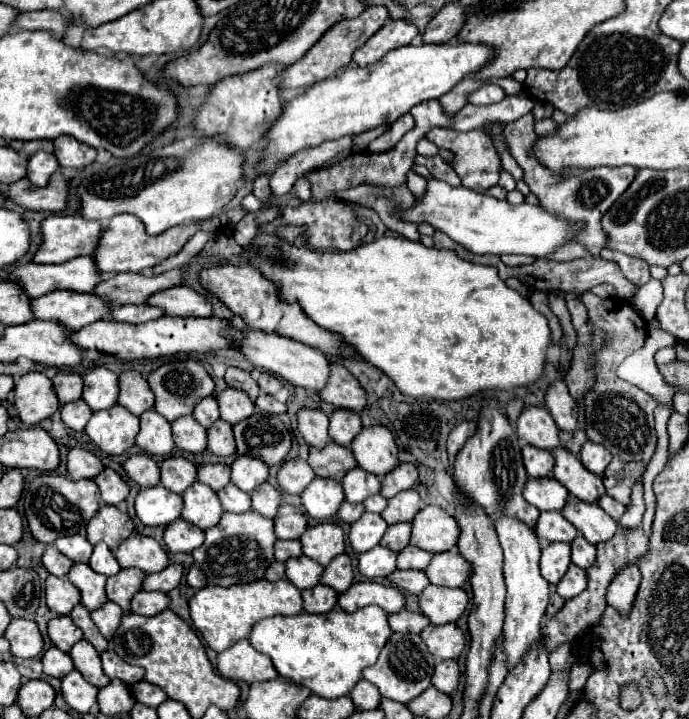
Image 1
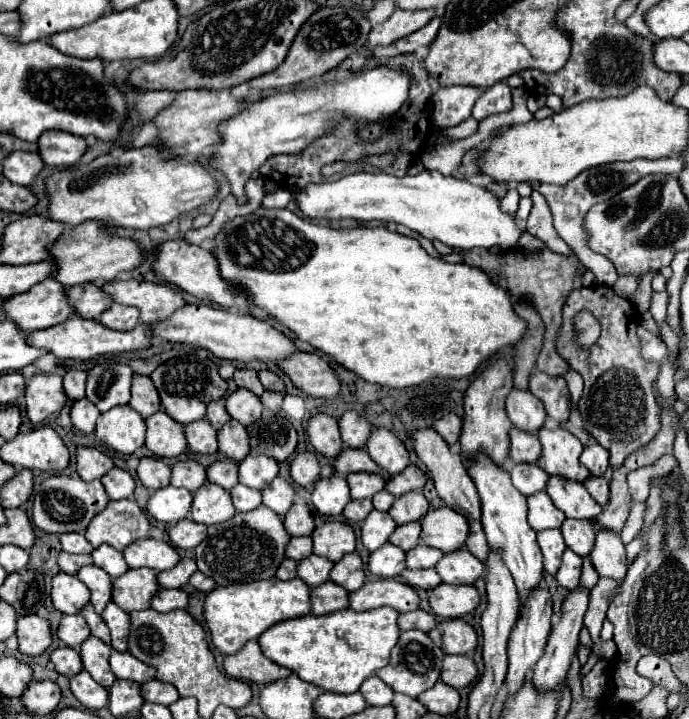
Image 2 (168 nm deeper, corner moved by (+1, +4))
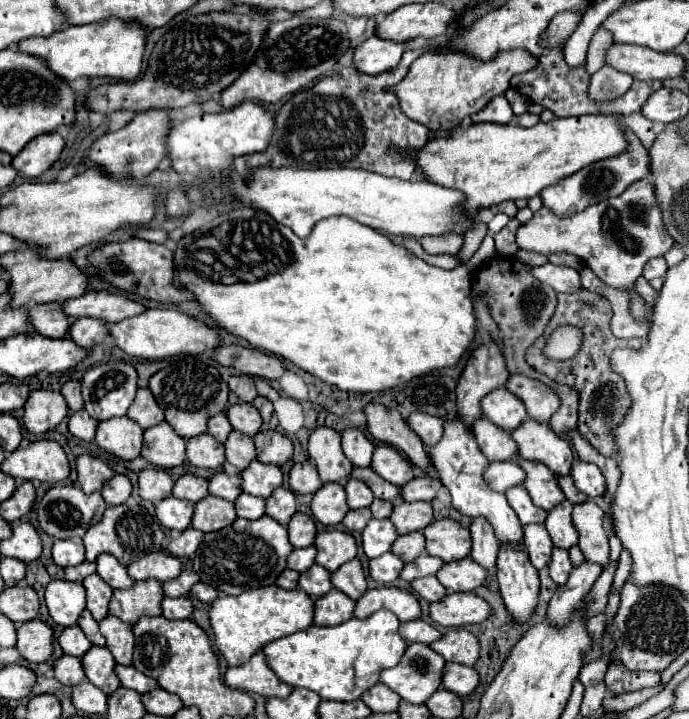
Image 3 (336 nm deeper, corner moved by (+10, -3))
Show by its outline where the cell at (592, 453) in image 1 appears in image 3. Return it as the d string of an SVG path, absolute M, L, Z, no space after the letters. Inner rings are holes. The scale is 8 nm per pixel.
M578 462L572 468L572 478L574 478L576 488L582 494L586 494L588 498L596 498L596 496L606 494L606 478L598 470L598 466L594 466L590 462Z

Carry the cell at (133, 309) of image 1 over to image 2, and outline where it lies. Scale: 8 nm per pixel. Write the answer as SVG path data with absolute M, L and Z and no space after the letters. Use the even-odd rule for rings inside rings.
M111 305L101 317L99 321L103 325L107 325L109 329L117 329L117 331L131 331L137 323L139 323L139 311L131 309L127 305Z

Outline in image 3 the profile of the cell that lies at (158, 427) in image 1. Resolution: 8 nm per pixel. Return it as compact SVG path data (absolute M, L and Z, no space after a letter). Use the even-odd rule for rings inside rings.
M162 422L144 432L142 456L160 468L174 468L170 464L180 466L186 460L186 440L178 436L170 424Z

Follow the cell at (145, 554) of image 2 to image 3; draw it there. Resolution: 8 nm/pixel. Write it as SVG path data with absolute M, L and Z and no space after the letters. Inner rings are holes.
M152 552L150 556L144 556L128 566L128 574L134 580L156 578L160 582L166 582L178 578L180 572L182 572L182 562L166 552Z

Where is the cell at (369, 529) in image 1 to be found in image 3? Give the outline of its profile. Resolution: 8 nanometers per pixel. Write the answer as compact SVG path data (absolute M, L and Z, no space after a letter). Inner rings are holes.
M372 518L362 532L362 546L368 558L378 558L384 552L390 552L398 532L390 520Z

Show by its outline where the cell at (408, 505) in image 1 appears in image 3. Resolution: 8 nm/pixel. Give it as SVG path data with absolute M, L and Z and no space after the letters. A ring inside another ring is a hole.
M398 502L390 516L398 534L424 530L434 520L434 510L428 502Z

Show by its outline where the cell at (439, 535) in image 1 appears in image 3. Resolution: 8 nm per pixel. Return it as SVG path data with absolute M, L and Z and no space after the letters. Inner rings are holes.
M438 520L432 522L426 530L426 552L430 556L438 556L444 562L454 562L462 560L470 554L472 548L472 538L470 530L464 528L456 520ZM460 556L460 558L456 558Z

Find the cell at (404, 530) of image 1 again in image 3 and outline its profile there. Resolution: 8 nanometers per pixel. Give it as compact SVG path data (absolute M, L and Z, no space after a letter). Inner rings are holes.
M410 532L410 534L402 534L398 536L398 540L392 546L392 552L398 554L404 562L412 562L416 560L416 556L420 556L426 548L426 538L422 532Z

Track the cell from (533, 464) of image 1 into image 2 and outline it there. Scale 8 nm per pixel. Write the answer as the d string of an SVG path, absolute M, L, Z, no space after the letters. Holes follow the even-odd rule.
M511 429L511 451L509 457L513 463L537 463L541 457L539 439L533 433Z

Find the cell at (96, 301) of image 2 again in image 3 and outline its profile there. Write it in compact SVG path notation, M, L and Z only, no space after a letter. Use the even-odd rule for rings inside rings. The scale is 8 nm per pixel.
M34 304L28 308L32 330L46 338L64 338L70 328L70 318L62 314L60 304Z

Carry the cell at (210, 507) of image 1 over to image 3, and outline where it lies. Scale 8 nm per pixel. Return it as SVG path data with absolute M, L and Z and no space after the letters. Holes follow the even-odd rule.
M208 494L204 500L196 502L192 526L202 532L212 532L230 526L234 520L236 520L234 504Z

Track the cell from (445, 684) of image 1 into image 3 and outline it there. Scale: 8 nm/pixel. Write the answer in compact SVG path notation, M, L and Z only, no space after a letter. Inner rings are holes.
M448 662L444 668L442 686L458 696L468 696L478 686L478 672L476 672L476 668Z

